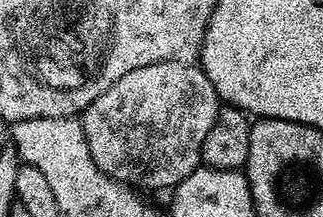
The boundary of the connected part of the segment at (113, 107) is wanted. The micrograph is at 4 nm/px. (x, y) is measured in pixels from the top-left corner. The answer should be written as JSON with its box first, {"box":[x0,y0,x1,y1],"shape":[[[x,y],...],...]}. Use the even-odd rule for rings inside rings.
{"box":[80,62,220,190],"shape":[[[157,62],[144,68],[132,68],[128,76],[120,76],[108,92],[96,96],[92,104],[80,115],[84,136],[88,140],[88,152],[109,178],[115,178],[131,188],[143,186],[146,190],[166,190],[178,186],[184,176],[203,165],[202,145],[208,128],[216,120],[220,99],[212,88],[212,80],[201,65],[188,62]]]}

